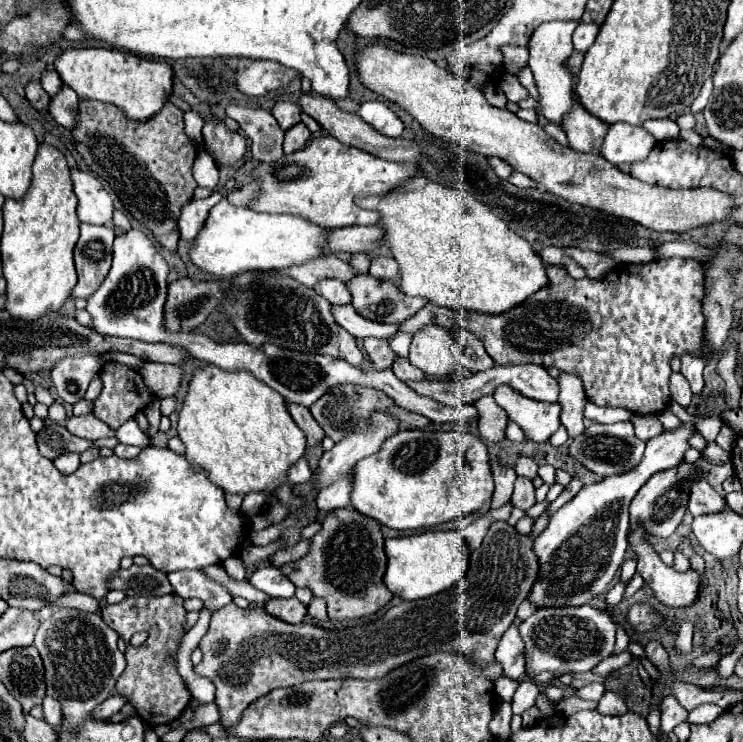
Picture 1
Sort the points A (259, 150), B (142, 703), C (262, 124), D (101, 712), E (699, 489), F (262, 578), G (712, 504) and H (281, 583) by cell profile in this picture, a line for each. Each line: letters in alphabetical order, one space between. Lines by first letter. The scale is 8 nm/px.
A C
B
D
E G
F H

